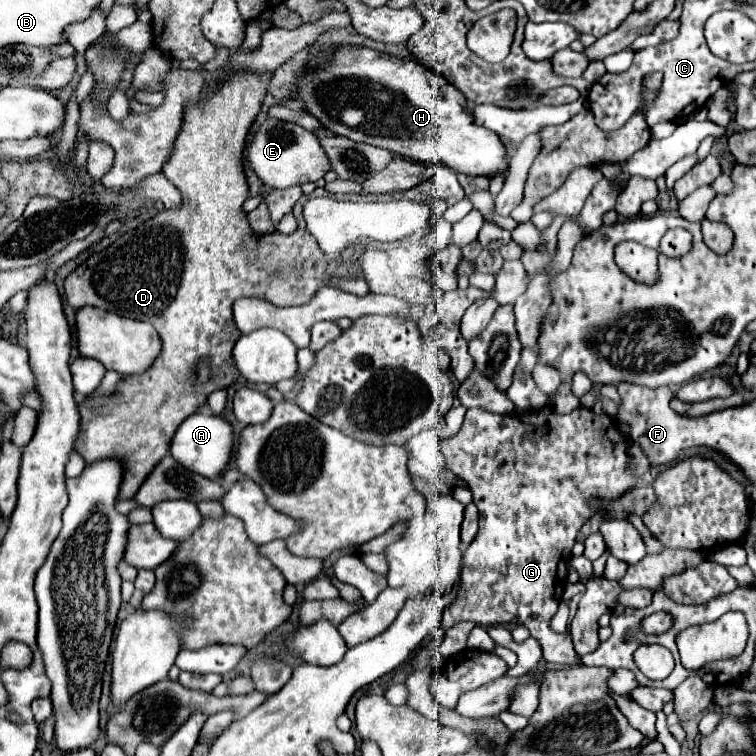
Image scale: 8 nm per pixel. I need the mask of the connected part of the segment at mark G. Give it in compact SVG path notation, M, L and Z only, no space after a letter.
M545 406L511 416L471 408L459 432L441 440L439 446L445 456L445 466L465 482L473 494L473 504L479 508L479 532L463 550L461 586L457 598L445 608L441 620L443 630L463 620L471 620L477 626L521 624L539 640L545 660L573 664L577 652L573 650L571 638L567 634L555 634L549 628L549 620L557 612L567 584L571 546L579 529L598 513L602 500L621 496L639 482L637 474L627 472L633 460L629 438L621 432L617 420L607 414L597 416L591 408L583 406L569 414L559 414L551 406Z

